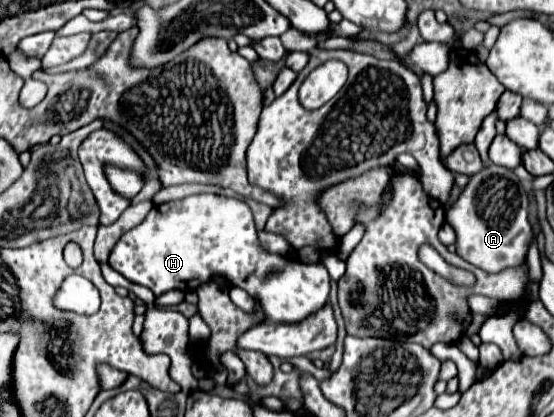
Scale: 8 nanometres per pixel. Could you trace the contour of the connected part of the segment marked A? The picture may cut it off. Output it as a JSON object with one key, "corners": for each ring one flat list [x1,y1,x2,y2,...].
{"corners":[[488,164,470,176,456,204,446,212,446,220,458,236,458,256,476,268,500,272,502,268,518,266,526,260,528,242,532,240,532,226,528,222,528,196,518,176,514,176,510,168]]}

